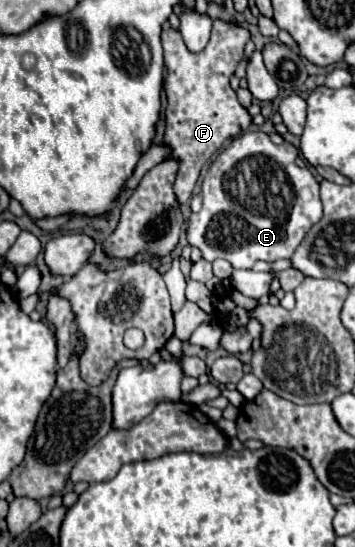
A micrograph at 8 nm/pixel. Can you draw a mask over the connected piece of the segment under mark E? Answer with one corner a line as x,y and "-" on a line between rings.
248,132
236,138
210,166
202,182
202,200
204,206
198,214
190,216
188,242
190,246
200,248
202,256
208,262
216,258
228,260
236,270
248,270
254,262
274,262
280,258
292,258
296,248
302,244
306,232
320,222
322,204
318,196
318,180
308,168
296,166
298,150
284,142
276,146
264,132

